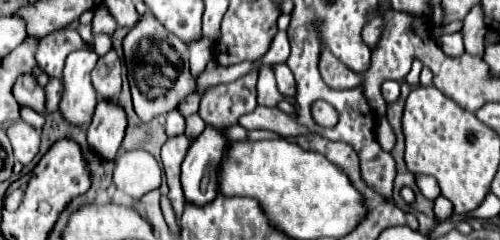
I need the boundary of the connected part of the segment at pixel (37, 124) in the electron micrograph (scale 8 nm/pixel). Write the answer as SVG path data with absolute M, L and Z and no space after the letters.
M22 108L22 112L20 112L20 116L22 116L22 120L26 120L28 124L32 124L36 130L42 130L44 128L44 116L40 116L38 112L34 112L32 108Z

